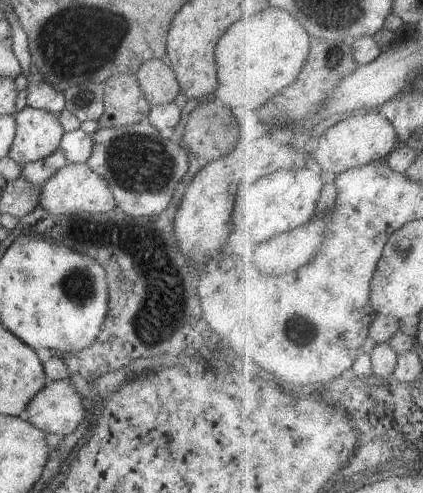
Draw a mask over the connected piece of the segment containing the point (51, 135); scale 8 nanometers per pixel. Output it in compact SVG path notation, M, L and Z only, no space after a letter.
M26 105L16 112L15 137L8 156L26 164L37 161L59 149L65 130L57 113L49 113Z

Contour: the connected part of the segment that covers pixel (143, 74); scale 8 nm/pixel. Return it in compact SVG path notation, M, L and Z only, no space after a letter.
M160 58L145 62L134 75L139 83L141 93L152 107L154 105L171 103L181 92L172 67L164 64Z

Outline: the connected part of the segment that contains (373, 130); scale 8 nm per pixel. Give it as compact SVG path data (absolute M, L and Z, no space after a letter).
M379 110L355 113L351 117L337 122L320 140L316 157L326 172L335 175L345 173L347 170L360 168L388 157L402 146L399 130L394 123L386 118Z

